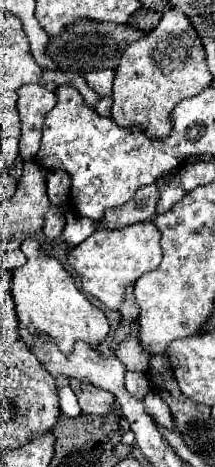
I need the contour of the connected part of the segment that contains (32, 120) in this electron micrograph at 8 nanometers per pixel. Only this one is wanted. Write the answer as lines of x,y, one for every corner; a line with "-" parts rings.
27,83
19,87
19,99
17,109
21,115
21,141
19,141
19,153
25,161
33,159
43,131
45,113
55,107
55,93
47,91
41,83

